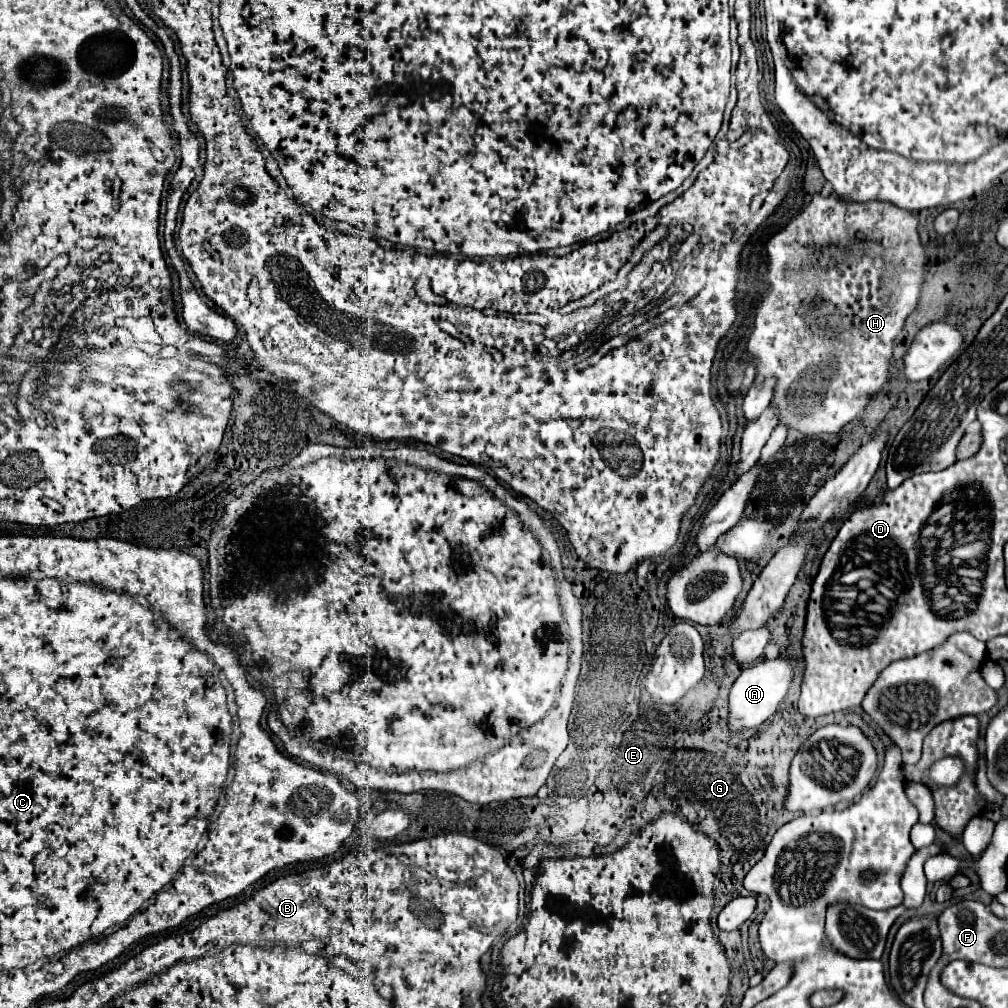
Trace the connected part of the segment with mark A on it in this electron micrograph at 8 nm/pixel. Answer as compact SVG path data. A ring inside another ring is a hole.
M772 659L772 661L758 661L754 667L748 667L742 671L742 675L734 681L728 697L728 729L732 733L754 729L762 725L768 717L772 717L778 709L778 703L788 693L792 681L794 681L794 667L788 659Z

